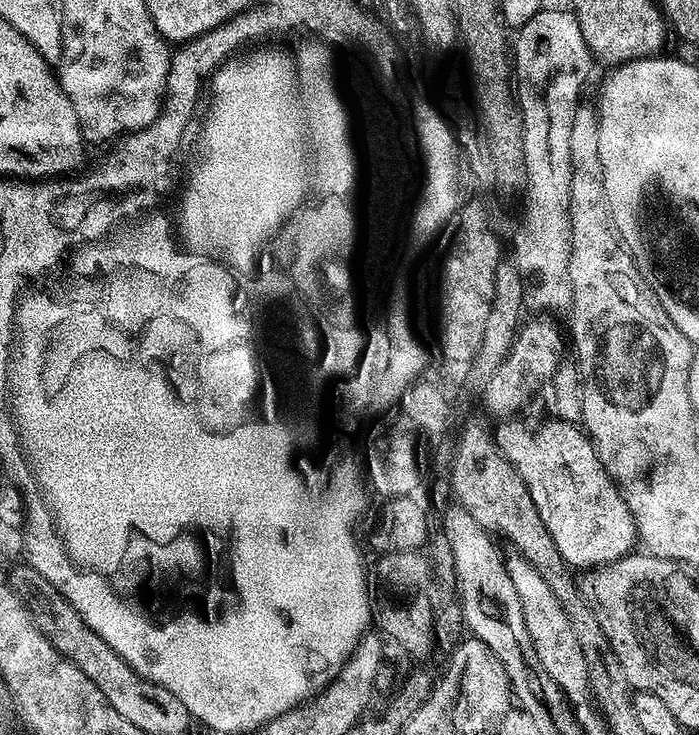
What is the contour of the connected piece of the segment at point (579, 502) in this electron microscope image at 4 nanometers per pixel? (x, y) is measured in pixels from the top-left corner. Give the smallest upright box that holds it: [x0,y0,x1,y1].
[494,418,638,570]

